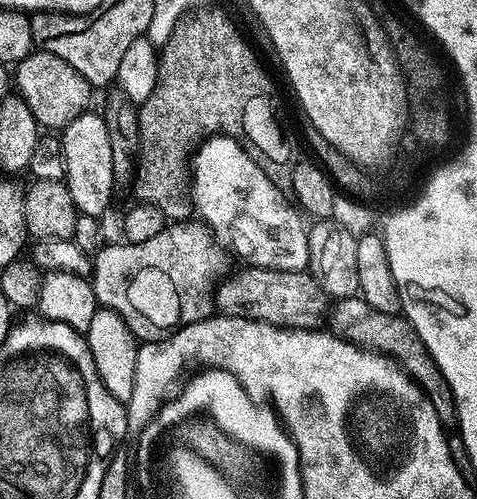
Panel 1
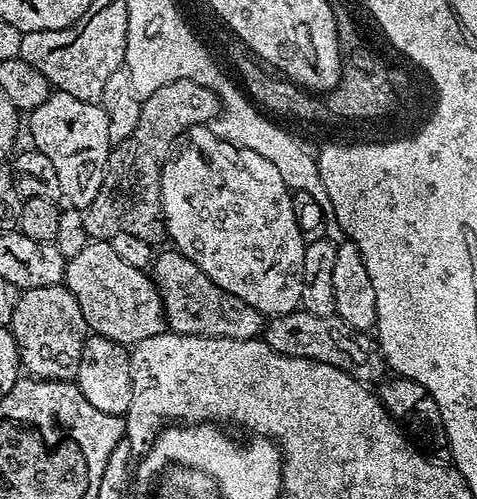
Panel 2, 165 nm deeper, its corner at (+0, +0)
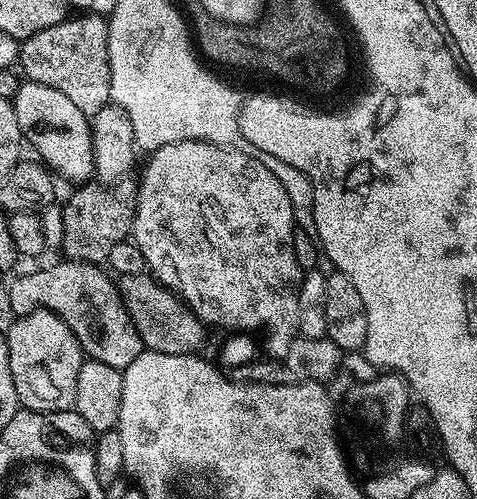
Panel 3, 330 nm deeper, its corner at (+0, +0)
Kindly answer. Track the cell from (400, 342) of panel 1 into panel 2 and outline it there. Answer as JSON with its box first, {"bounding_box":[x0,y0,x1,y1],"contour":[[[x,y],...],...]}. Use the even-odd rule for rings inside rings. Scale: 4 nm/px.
{"bounding_box":[262,310,385,382],"contour":[[[297,310],[283,316],[282,320],[284,328],[280,328],[281,321],[279,319],[269,319],[265,323],[262,333],[262,338],[274,350],[278,350],[278,354],[310,358],[318,362],[333,364],[346,374],[350,374],[355,380],[380,382],[385,379],[384,356],[375,339],[368,332],[359,332],[357,328],[351,328],[345,320],[341,320],[335,314],[319,316]]]}

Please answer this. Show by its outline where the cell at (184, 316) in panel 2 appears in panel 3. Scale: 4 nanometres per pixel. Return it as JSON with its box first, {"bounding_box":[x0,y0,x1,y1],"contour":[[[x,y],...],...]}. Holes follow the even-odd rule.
{"bounding_box":[118,272,206,354],"contour":[[[144,272],[119,277],[118,287],[120,302],[147,351],[158,354],[196,354],[201,351],[206,326],[175,292],[162,287],[151,274]]]}

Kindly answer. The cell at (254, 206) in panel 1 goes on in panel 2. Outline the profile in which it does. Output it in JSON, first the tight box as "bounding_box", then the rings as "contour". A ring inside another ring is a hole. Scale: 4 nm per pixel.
{"bounding_box":[160,126,306,318],"contour":[[[201,126],[191,128],[180,137],[173,153],[164,163],[162,170],[162,194],[160,195],[160,210],[164,213],[164,231],[167,239],[172,239],[171,247],[175,251],[182,253],[194,266],[206,274],[206,278],[213,280],[218,287],[234,294],[234,298],[242,298],[254,310],[258,310],[260,315],[265,318],[283,318],[286,314],[297,311],[300,308],[300,299],[302,298],[302,262],[304,261],[304,245],[306,243],[304,235],[300,233],[300,227],[294,214],[294,202],[292,201],[292,192],[282,182],[282,174],[278,174],[278,169],[274,162],[266,162],[262,154],[254,154],[254,150],[246,150],[226,142],[213,134],[211,127]]]}

